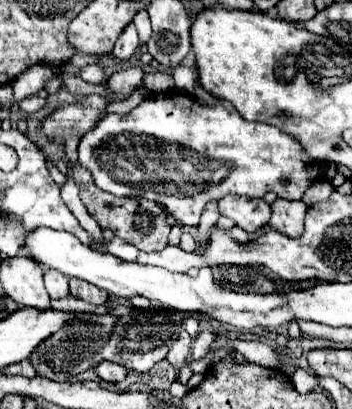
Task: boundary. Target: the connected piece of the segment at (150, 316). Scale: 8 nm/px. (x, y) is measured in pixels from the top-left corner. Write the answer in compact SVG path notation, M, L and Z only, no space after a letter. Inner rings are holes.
M133 309L131 315L119 317L119 323L117 323L109 343L101 349L101 357L105 361L115 361L127 369L145 373L167 355L171 343L175 341L175 335L177 335L177 331L173 327L179 327L179 331L181 331L181 313L177 313L177 311Z

